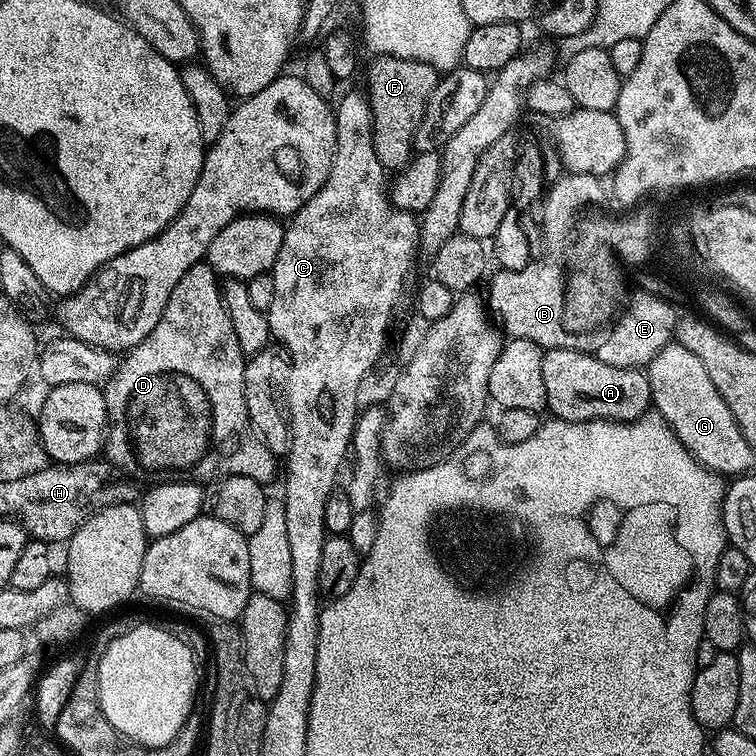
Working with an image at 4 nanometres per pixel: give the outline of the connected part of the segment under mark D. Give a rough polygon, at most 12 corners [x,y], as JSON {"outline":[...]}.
{"outline":[[207,262],[103,385],[133,481],[245,476],[246,357]]}

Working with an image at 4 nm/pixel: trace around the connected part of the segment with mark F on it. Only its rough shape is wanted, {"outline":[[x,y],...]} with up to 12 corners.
{"outline":[[397,56],[371,57],[366,97],[386,170],[412,159],[412,135],[438,79]]}

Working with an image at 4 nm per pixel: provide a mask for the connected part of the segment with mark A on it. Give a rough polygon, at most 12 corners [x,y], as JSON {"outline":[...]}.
{"outline":[[549,348],[547,411],[557,420],[629,421],[649,411],[639,368]]}

